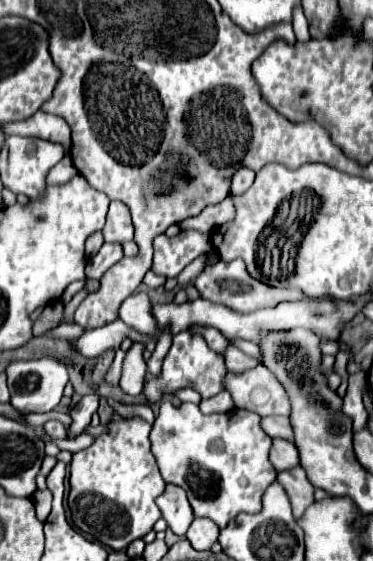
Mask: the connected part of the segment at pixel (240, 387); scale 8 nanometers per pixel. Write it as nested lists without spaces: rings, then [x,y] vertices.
[[[257,365],[253,369],[233,373],[227,371],[223,379],[223,387],[231,391],[233,401],[241,409],[251,409],[263,419],[267,415],[289,415],[291,403],[283,385],[277,381],[267,367]]]

